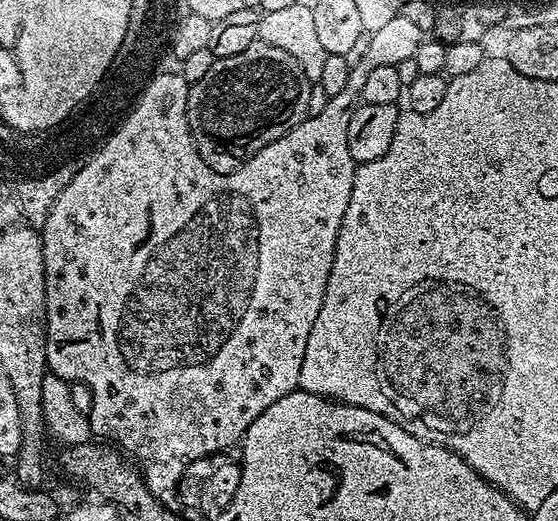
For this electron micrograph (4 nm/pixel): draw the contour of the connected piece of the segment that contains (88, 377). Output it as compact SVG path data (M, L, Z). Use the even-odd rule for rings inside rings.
M392 16L389 24L384 24L383 27L370 31L371 39L369 40L369 48L361 55L361 60L351 63L351 71L349 72L349 84L345 84L345 88L341 88L341 92L330 95L325 109L316 114L310 115L299 122L292 130L285 132L285 136L281 136L277 140L273 140L273 144L269 144L265 148L261 148L261 152L257 152L251 157L248 162L244 162L239 169L233 171L232 174L218 174L217 171L211 170L209 164L205 164L205 160L201 160L201 156L197 152L197 144L191 135L189 128L189 120L187 119L187 92L189 83L184 80L182 73L172 72L166 73L162 78L157 78L154 86L147 90L147 95L143 98L142 106L135 112L134 117L127 126L123 126L123 130L115 135L115 138L108 143L107 148L103 153L99 154L91 162L88 169L90 175L99 177L99 180L94 178L81 177L70 181L68 186L64 188L59 196L57 196L56 203L53 204L52 211L47 214L47 223L41 228L41 235L43 240L44 250L44 280L47 287L47 313L46 313L46 329L47 329L47 368L52 374L56 374L59 378L64 378L66 382L84 382L86 386L93 392L93 408L89 415L91 420L91 433L96 439L106 440L108 443L114 444L124 455L130 456L133 459L134 465L137 467L140 474L142 474L145 484L149 488L149 492L159 502L164 504L171 504L176 501L177 491L179 489L179 482L182 479L182 474L189 464L195 460L201 460L202 457L209 457L211 454L222 454L230 451L230 446L242 443L244 434L247 433L249 424L253 424L253 420L257 420L257 416L261 416L261 412L265 412L265 408L269 408L269 404L273 404L281 396L292 394L295 390L299 389L299 377L301 376L301 360L305 360L305 344L309 344L309 332L313 332L313 320L317 320L317 312L321 312L321 300L325 300L325 284L329 284L329 272L333 268L333 256L337 248L337 236L339 229L343 223L345 216L345 208L349 208L349 196L353 192L353 176L355 175L355 167L357 163L353 160L353 156L349 156L349 120L351 114L355 111L356 106L360 105L361 95L365 88L365 76L369 76L369 72L373 72L373 68L378 66L399 66L401 60L409 60L415 56L417 48L423 41L425 41L424 27L419 27L417 23L411 18L399 18L399 16ZM185 196L185 202L193 204L191 218L187 218L187 222L181 224L163 224L167 222L167 210L171 210L171 206L167 208L167 202L171 204L171 198L179 200Z

